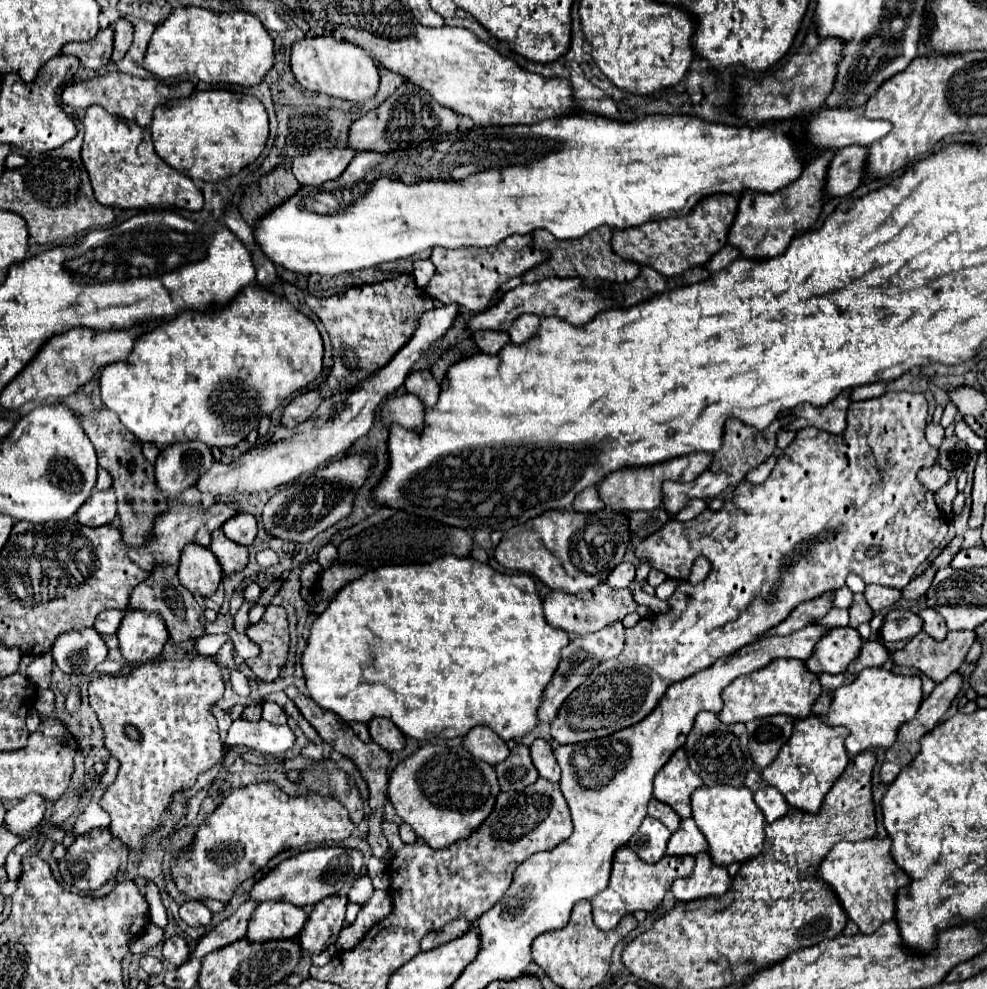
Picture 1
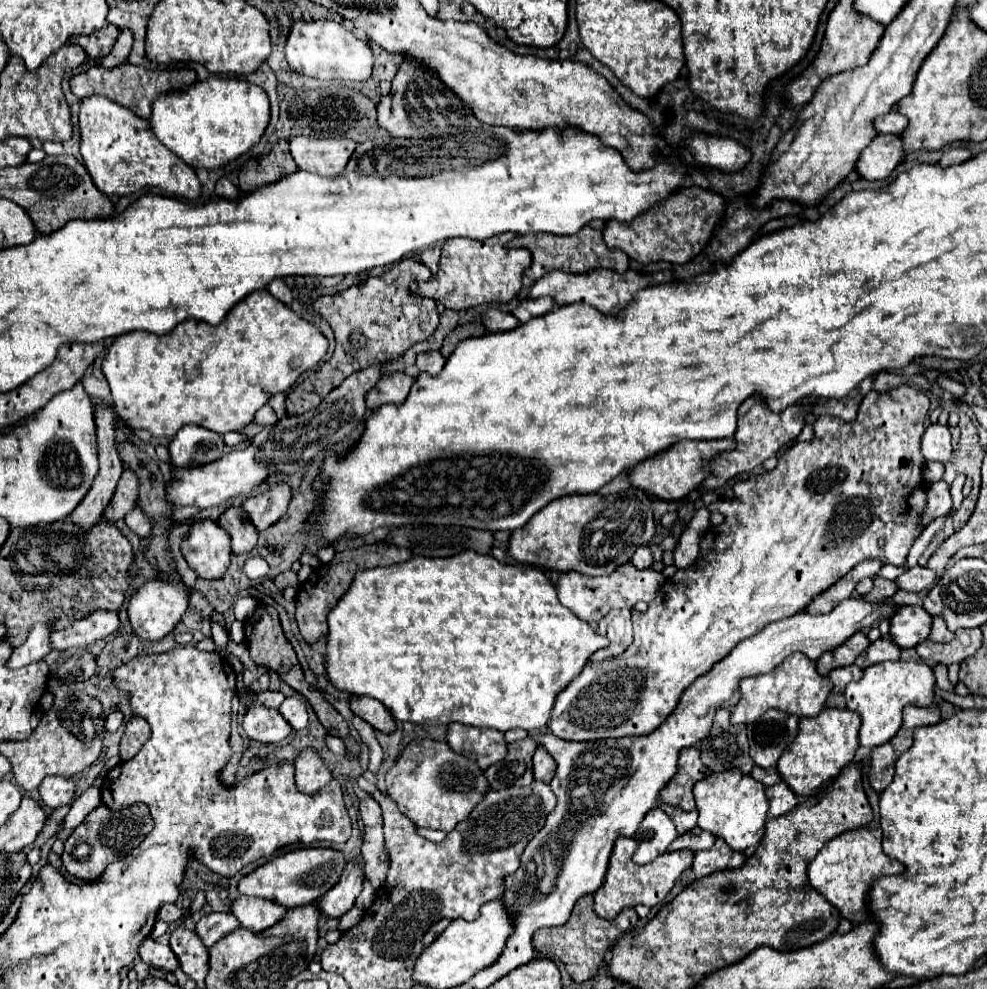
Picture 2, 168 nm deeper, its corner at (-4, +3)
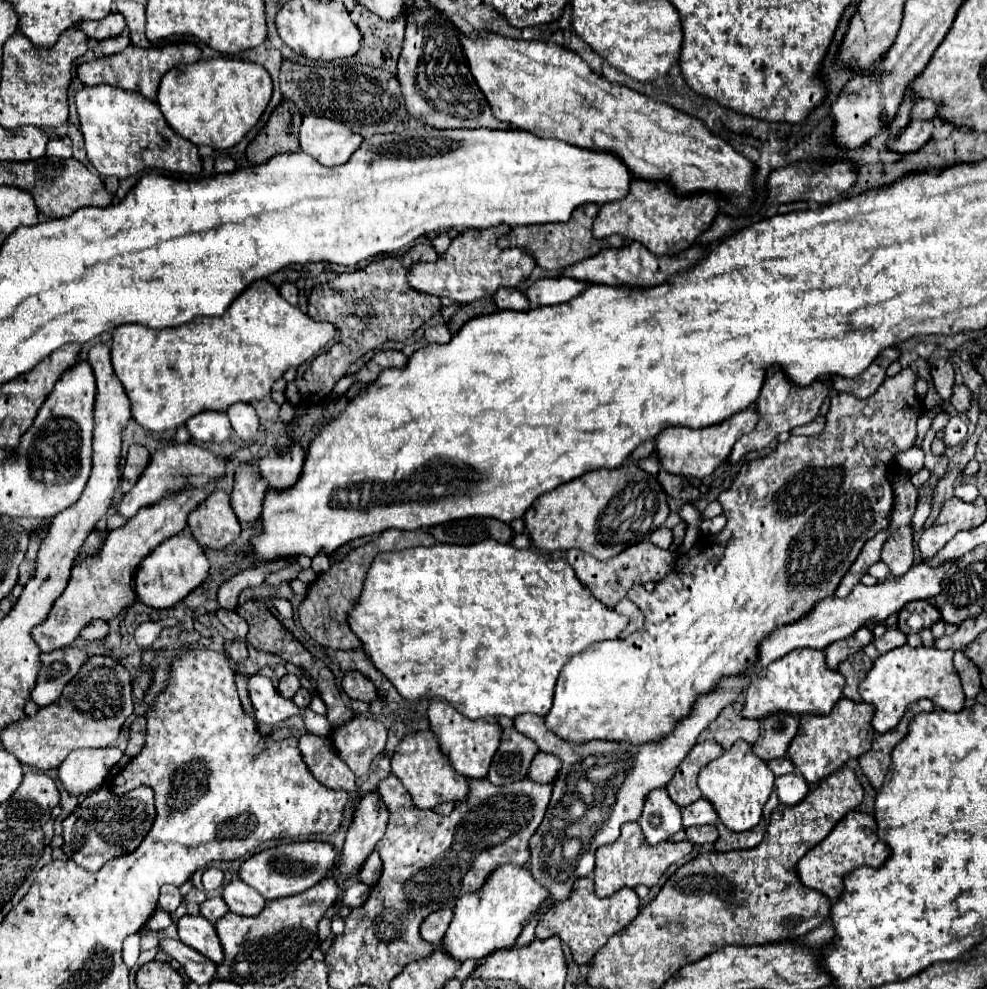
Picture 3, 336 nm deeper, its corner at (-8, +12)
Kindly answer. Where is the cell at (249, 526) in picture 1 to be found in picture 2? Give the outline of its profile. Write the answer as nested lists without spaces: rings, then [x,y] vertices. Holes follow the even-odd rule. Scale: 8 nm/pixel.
[[[279,483],[271,485],[271,489],[261,495],[249,497],[243,503],[243,511],[247,513],[247,519],[257,531],[265,531],[281,515],[285,515],[289,501],[291,501],[291,489],[285,483]]]

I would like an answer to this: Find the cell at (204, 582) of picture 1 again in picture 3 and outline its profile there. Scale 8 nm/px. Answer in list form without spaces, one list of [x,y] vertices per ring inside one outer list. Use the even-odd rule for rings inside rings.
[[[215,490],[213,494],[209,494],[189,514],[189,530],[201,546],[213,550],[225,548],[227,544],[235,542],[241,526],[231,508],[229,494],[223,490]]]

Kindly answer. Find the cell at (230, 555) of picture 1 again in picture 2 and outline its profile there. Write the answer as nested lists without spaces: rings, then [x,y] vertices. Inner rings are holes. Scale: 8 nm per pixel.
[[[229,507],[217,521],[221,529],[225,529],[231,537],[231,549],[235,555],[249,553],[257,545],[257,531],[249,525],[241,507]]]

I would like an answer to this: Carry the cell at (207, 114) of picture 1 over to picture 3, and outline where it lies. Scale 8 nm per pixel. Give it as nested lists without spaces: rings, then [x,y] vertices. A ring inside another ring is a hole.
[[[217,56],[207,60],[197,60],[193,64],[179,64],[163,74],[157,104],[167,120],[167,124],[183,138],[191,140],[193,144],[209,144],[215,150],[231,148],[241,142],[241,138],[257,124],[263,110],[269,104],[271,98],[271,76],[265,68],[261,68],[255,62],[229,58],[229,56]]]

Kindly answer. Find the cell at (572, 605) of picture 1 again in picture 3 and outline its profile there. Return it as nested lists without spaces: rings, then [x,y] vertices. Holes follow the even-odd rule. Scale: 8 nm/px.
[[[649,540],[637,542],[629,548],[625,548],[621,554],[613,556],[611,560],[597,560],[593,556],[589,556],[583,550],[567,550],[567,560],[573,566],[577,578],[587,584],[593,592],[593,596],[597,596],[597,600],[601,600],[605,606],[613,608],[619,600],[623,600],[627,596],[627,590],[633,584],[645,584],[651,580],[663,580],[671,570],[673,570],[673,562],[675,562],[675,554],[671,550],[661,550],[655,544],[651,544]]]

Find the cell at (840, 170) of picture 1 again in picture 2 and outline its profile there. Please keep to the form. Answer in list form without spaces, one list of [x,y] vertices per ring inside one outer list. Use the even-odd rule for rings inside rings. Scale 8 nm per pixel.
[[[877,135],[859,155],[855,171],[861,179],[879,181],[891,175],[903,159],[903,145],[899,135]]]

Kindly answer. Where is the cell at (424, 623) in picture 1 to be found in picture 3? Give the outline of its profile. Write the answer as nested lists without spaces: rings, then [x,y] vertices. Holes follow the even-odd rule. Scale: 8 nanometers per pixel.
[[[494,539],[483,540],[469,546],[457,546],[457,544],[435,544],[431,548],[419,546],[409,548],[401,552],[385,552],[377,554],[369,572],[367,580],[361,592],[361,598],[357,602],[357,608],[349,614],[349,626],[353,632],[363,640],[363,650],[369,654],[369,658],[375,662],[375,666],[395,684],[397,692],[409,700],[417,702],[421,698],[441,698],[457,708],[463,708],[463,716],[467,718],[485,718],[485,716],[509,716],[515,718],[521,712],[531,712],[537,716],[545,716],[553,704],[553,688],[557,682],[557,676],[561,668],[565,666],[565,660],[569,656],[589,648],[589,644],[609,638],[619,638],[619,634],[629,624],[629,618],[617,614],[613,608],[607,608],[601,604],[591,590],[577,580],[573,568],[565,558],[553,558],[549,554],[537,552],[537,550],[519,550],[511,544],[503,544]]]

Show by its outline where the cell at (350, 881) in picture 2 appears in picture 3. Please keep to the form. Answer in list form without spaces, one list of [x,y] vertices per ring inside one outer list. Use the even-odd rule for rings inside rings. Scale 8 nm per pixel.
[[[375,790],[367,792],[353,814],[345,848],[339,858],[341,864],[339,870],[345,878],[359,872],[363,860],[367,860],[375,844],[383,838],[387,820],[389,820],[389,810],[385,808],[385,802],[381,802],[381,796]]]

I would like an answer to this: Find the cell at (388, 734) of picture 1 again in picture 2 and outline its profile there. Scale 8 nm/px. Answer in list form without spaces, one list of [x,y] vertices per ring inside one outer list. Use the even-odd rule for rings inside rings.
[[[351,697],[351,711],[359,715],[363,721],[373,725],[381,733],[393,733],[395,721],[391,713],[381,705],[381,701],[371,697]]]

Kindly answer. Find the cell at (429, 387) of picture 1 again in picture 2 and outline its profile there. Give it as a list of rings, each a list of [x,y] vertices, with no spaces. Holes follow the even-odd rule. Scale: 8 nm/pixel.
[[[429,351],[429,353],[421,353],[417,355],[417,369],[419,373],[429,373],[429,375],[439,375],[441,369],[445,365],[445,359],[439,351]]]

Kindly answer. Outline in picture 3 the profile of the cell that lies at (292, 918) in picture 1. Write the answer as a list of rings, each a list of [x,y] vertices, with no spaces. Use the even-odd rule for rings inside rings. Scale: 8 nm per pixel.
[[[239,878],[223,886],[223,900],[233,914],[241,916],[257,916],[265,906],[265,898]]]

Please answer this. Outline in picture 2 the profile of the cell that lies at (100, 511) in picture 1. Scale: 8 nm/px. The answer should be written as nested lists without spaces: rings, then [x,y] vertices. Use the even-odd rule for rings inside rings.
[[[125,469],[109,505],[105,507],[103,519],[115,523],[123,519],[135,505],[137,505],[137,479],[133,477],[133,473],[129,473],[129,469]]]

